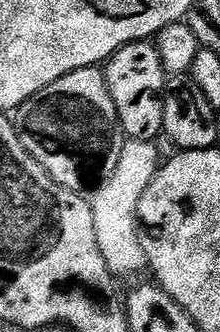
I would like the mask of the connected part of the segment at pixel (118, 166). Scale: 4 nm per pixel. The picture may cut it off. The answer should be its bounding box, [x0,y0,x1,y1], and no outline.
[90,140,160,277]

